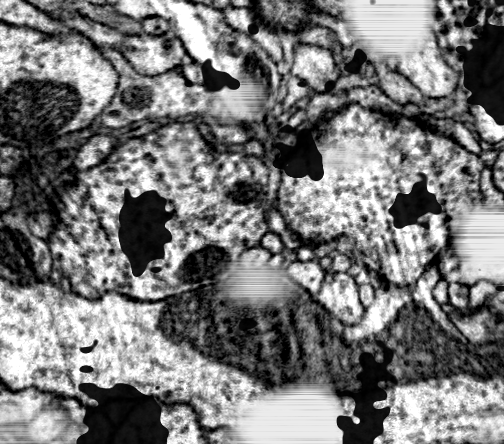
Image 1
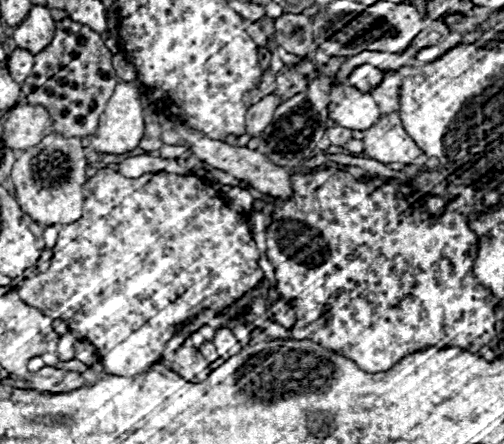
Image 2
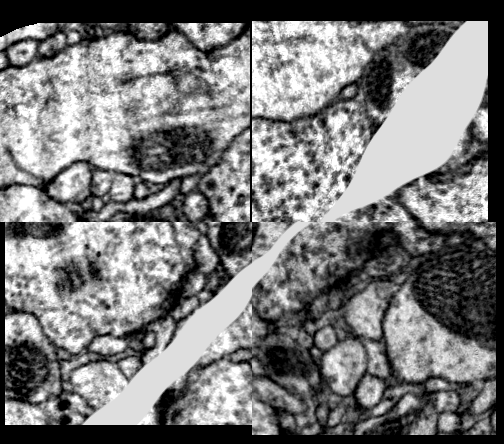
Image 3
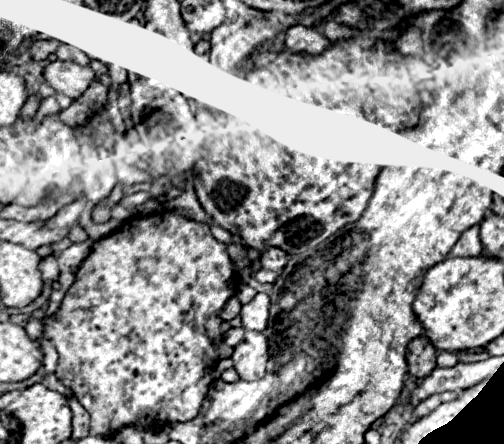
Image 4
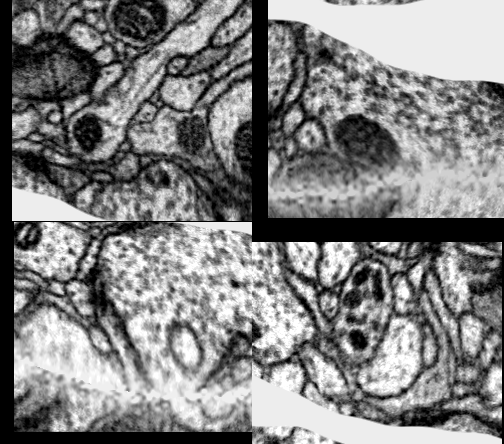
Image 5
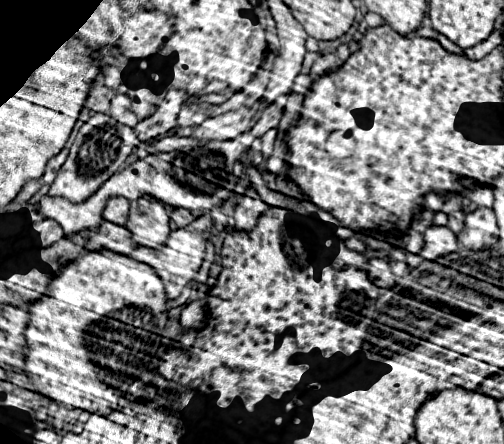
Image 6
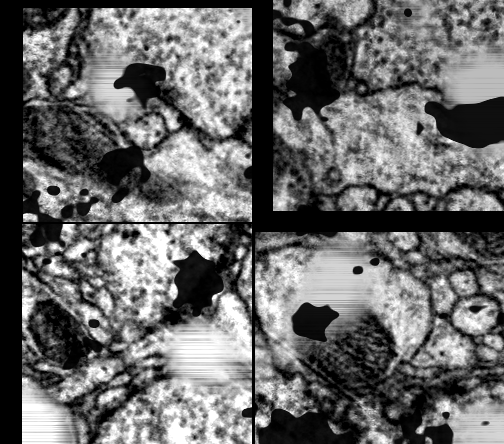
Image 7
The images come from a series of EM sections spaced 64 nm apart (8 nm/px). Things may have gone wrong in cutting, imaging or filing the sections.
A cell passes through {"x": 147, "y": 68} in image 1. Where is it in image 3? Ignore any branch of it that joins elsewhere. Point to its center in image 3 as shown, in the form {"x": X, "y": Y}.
{"x": 340, "y": 368}

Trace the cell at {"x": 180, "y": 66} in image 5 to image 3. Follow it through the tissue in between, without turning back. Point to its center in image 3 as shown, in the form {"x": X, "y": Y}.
{"x": 368, "y": 392}

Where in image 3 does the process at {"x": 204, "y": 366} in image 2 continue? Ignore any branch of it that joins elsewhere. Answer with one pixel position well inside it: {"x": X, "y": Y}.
{"x": 72, "y": 184}

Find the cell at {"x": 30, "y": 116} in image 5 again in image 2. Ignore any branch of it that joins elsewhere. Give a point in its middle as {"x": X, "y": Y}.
{"x": 260, "y": 114}

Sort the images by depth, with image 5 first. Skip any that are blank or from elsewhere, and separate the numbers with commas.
5, 1, 4, 6, 7, 2, 3

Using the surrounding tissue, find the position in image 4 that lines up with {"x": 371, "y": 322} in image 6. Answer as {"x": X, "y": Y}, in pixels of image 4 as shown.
{"x": 319, "y": 245}

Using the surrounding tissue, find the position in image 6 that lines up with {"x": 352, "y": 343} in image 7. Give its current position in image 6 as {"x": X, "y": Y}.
{"x": 119, "y": 336}

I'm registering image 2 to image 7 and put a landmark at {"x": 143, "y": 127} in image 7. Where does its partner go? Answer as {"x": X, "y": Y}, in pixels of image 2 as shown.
{"x": 200, "y": 362}

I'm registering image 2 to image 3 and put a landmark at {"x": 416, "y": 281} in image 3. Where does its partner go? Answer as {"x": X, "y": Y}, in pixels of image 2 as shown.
{"x": 447, "y": 155}

